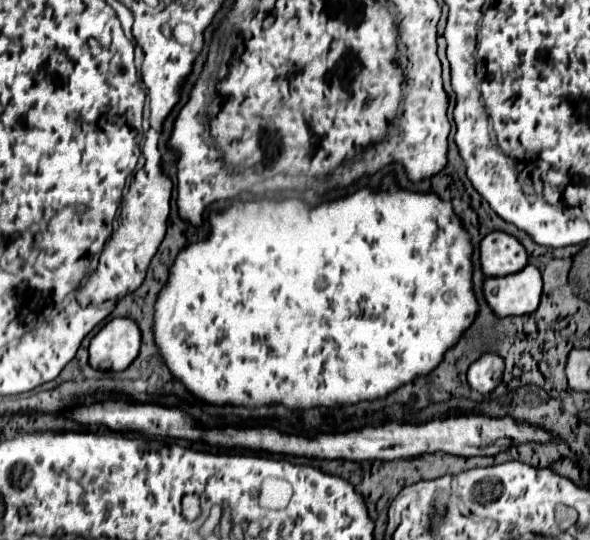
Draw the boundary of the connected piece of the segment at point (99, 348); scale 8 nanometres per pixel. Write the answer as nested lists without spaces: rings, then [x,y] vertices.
[[[114,318],[100,328],[88,346],[94,370],[126,370],[140,350],[140,330],[130,318]]]

